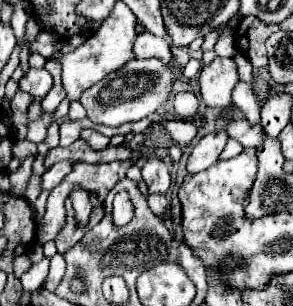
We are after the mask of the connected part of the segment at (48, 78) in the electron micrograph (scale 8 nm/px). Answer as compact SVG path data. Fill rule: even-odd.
M30 69L28 75L20 79L20 89L36 99L42 99L52 89L52 75L44 69Z

